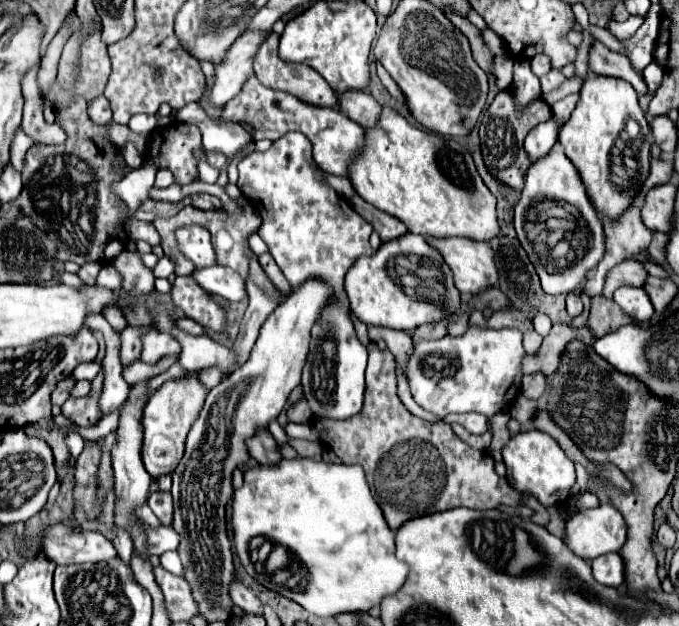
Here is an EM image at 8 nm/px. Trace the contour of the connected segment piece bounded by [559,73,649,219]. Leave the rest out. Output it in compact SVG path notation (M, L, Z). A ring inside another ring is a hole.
M589 73L581 87L577 107L573 109L571 119L563 125L563 129L559 133L559 141L565 147L565 155L577 167L577 171L587 187L587 195L591 199L591 203L595 205L595 209L599 213L605 213L611 219L619 217L627 209L627 205L631 203L631 197L633 197L633 189L623 189L625 181L623 183L615 181L613 169L619 165L621 169L625 169L625 177L629 177L637 183L643 183L643 179L649 175L649 159L637 159L635 153L613 153L613 159L611 159L611 149L613 149L619 133L625 129L625 123L629 117L633 117L641 125L641 135L645 139L649 135L649 125L645 121L643 109L639 105L637 93L631 87L631 83L627 83L623 79L611 79L605 75Z

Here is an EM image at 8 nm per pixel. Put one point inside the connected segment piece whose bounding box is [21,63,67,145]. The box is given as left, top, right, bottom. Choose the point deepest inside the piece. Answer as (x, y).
(33, 122)

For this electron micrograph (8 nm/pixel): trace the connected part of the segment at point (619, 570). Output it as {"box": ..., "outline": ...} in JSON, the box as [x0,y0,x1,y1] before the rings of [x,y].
{"box":[591,553,623,587],"outline":[[[607,553],[591,561],[593,567],[593,579],[609,585],[609,587],[621,587],[623,585],[623,559],[619,553]]]}

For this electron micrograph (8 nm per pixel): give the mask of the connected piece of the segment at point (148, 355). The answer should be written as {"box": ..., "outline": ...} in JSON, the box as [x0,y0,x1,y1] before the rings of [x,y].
{"box":[141,325,179,365],"outline":[[[147,325],[147,331],[143,331],[141,341],[143,341],[141,361],[149,363],[149,365],[155,365],[163,357],[179,355],[179,343],[171,335],[163,335],[161,331],[151,329],[151,325]]]}

